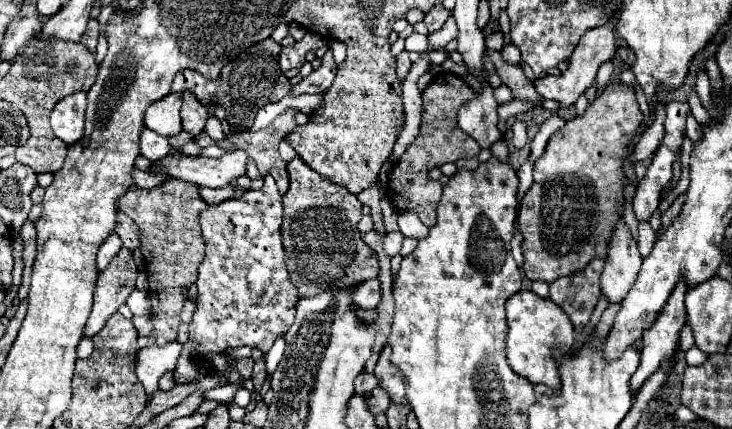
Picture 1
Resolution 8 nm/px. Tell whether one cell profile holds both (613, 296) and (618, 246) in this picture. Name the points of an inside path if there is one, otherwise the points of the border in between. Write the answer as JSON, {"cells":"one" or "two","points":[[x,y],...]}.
{"cells":"one","points":[[618,280]]}

